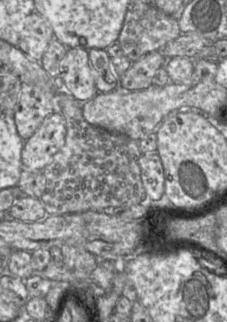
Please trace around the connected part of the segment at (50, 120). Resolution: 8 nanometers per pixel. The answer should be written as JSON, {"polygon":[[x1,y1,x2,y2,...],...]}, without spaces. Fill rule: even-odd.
{"polygon":[[54,111,34,134,24,141,21,162,26,170,43,170,65,144,67,130,64,116]]}

